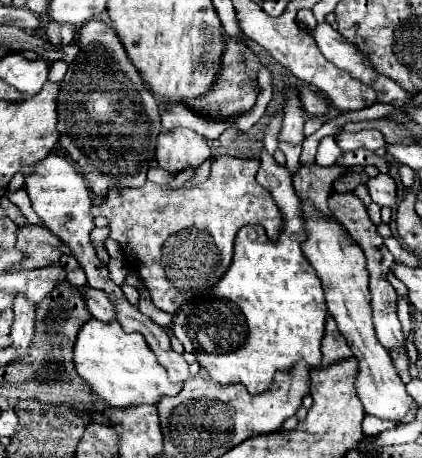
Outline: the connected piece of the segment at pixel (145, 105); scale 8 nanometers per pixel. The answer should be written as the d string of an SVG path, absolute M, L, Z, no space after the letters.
M100 20L86 22L80 28L78 46L80 52L60 84L60 146L76 162L90 192L104 198L110 188L124 190L146 182L146 172L156 156L156 140L162 132L160 106L142 84L138 70L108 24Z

